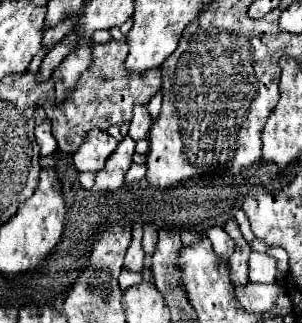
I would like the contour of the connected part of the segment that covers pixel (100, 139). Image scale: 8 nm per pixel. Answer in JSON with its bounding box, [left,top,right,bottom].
[72,129,118,173]

